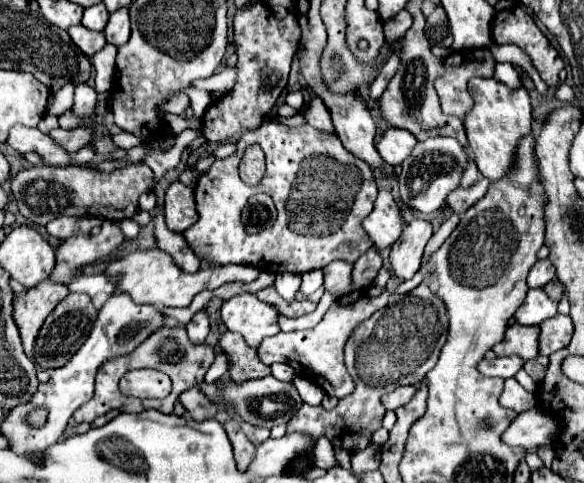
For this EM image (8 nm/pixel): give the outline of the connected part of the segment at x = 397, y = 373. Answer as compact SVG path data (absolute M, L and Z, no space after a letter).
M427 284L417 286L385 312L377 312L361 322L345 344L345 366L355 382L355 390L341 398L333 410L303 404L289 420L287 434L303 432L313 442L317 442L321 436L327 436L337 450L345 450L349 454L355 454L361 446L361 440L365 438L367 448L373 432L381 428L385 414L381 396L393 392L397 386L419 384L425 378L425 374L437 364L439 352L445 344L449 326L447 322L449 318L445 314L443 302L431 292Z

